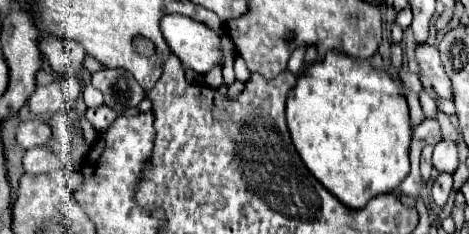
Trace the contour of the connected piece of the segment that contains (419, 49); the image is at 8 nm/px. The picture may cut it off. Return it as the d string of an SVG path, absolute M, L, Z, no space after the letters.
M418 43L414 49L414 57L418 61L420 75L428 77L432 81L432 89L436 91L436 95L440 95L444 99L452 99L452 87L448 85L450 81L444 75L438 49L428 45L428 43Z

